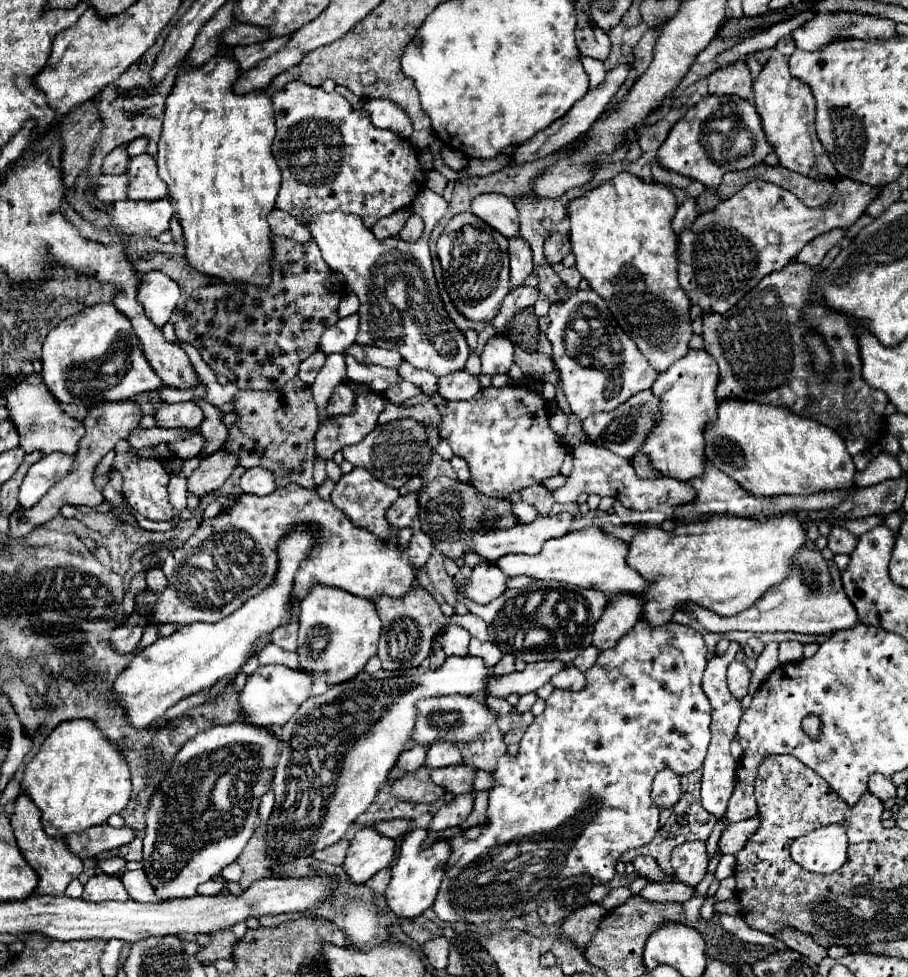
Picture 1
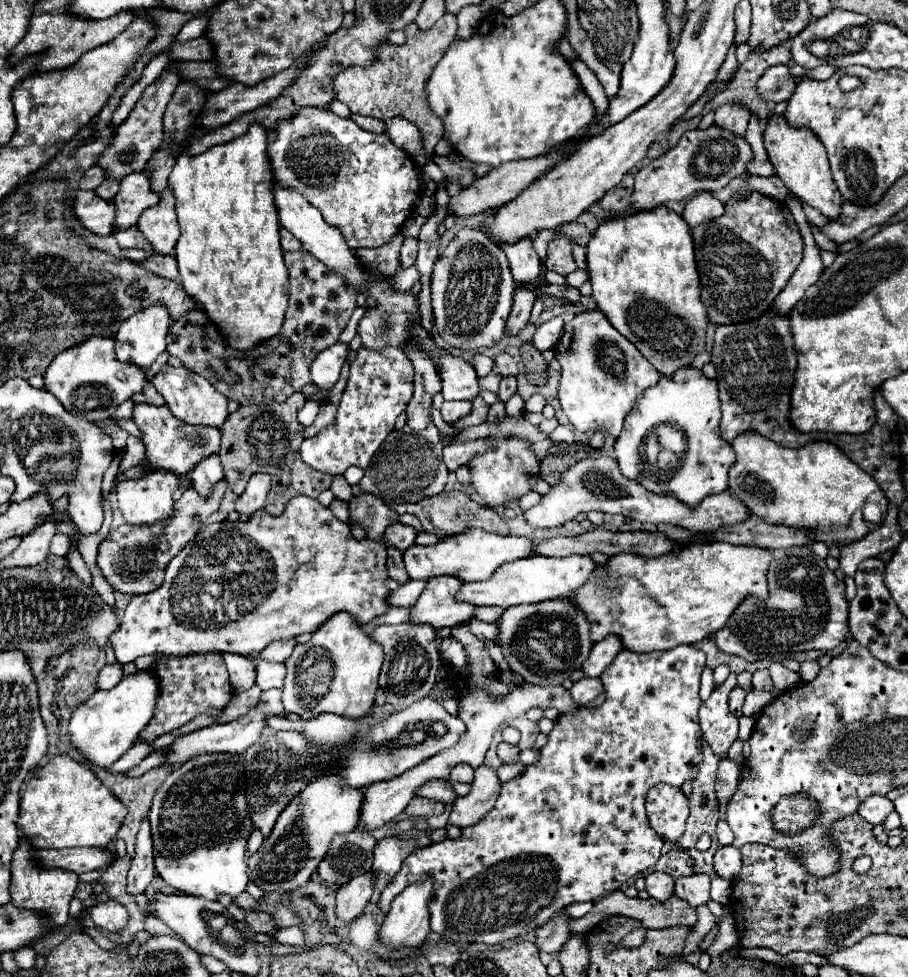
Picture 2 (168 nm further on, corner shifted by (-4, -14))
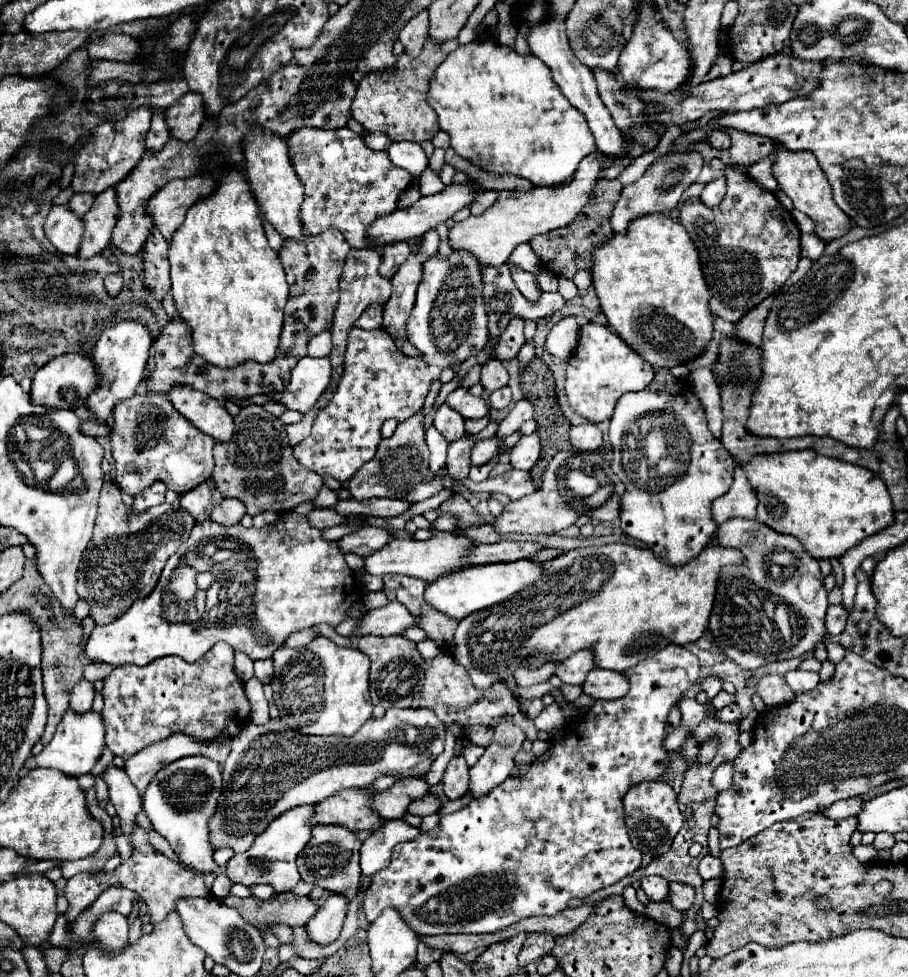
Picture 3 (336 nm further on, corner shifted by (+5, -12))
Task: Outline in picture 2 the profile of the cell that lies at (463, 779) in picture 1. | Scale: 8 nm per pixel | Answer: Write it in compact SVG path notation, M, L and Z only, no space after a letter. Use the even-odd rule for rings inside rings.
M430 780L430 782L422 784L418 788L416 796L438 800L438 802L444 802L444 804L452 804L456 800L456 794L454 794L452 786L446 780Z

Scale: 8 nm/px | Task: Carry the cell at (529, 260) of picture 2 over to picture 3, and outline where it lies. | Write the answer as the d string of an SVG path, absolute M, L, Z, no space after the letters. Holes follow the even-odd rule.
M507 264L511 274L513 274L513 282L517 284L517 288L521 290L521 294L529 300L537 300L541 290L539 290L539 284L535 280L535 274L529 274L525 270L521 270L519 266L513 266L513 264Z

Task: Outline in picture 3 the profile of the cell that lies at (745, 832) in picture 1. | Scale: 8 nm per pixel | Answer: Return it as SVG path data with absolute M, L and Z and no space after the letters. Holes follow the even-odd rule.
M711 854L703 856L699 862L699 874L703 880L711 880L711 878L721 878L723 874L723 862L721 858L715 858Z

